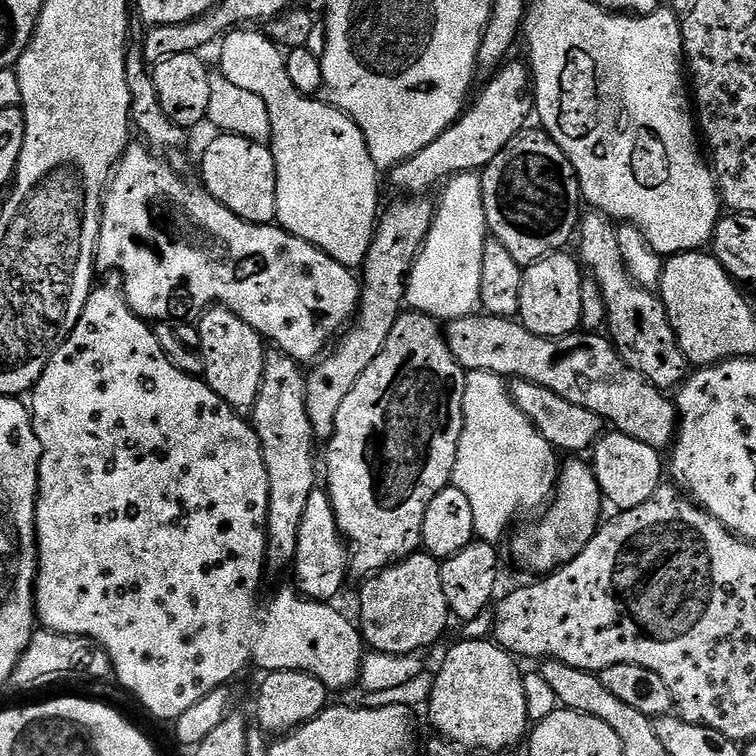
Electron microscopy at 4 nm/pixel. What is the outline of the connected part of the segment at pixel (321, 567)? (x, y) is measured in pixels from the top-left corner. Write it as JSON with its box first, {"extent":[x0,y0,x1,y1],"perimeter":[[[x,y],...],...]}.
{"extent":[290,491,350,602],"perimeter":[[[314,491],[306,501],[306,510],[302,513],[302,526],[298,530],[298,550],[296,557],[292,560],[290,572],[291,575],[296,575],[294,587],[305,600],[319,600],[321,602],[335,601],[335,596],[343,590],[344,583],[347,582],[348,576],[350,577],[350,549],[344,537],[340,535],[340,527],[327,491]]]}

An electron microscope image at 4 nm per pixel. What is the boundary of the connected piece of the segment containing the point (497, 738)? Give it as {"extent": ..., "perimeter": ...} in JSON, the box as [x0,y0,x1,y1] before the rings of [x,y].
{"extent":[428,639,530,752],"perimeter":[[[491,639],[461,641],[445,654],[436,672],[432,693],[428,696],[428,716],[441,732],[437,733],[461,749],[500,752],[503,748],[512,748],[520,739],[520,743],[525,739],[530,728],[526,694],[522,690],[522,668]]]}

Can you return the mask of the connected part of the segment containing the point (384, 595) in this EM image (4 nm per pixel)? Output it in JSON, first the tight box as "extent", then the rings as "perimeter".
{"extent":[358,550,450,655],"perimeter":[[[423,550],[384,568],[363,581],[358,627],[365,645],[382,654],[412,655],[436,644],[448,628],[450,613],[442,591],[441,561]]]}

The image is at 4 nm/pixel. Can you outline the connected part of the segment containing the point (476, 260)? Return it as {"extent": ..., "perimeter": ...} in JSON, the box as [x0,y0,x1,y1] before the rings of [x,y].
{"extent":[405,173,488,321],"perimeter":[[[460,173],[445,183],[445,190],[436,206],[430,234],[423,244],[415,266],[409,272],[405,285],[405,301],[413,310],[425,313],[435,320],[449,321],[473,315],[480,308],[482,254],[488,239],[485,206],[482,202],[481,180],[477,173]]]}

